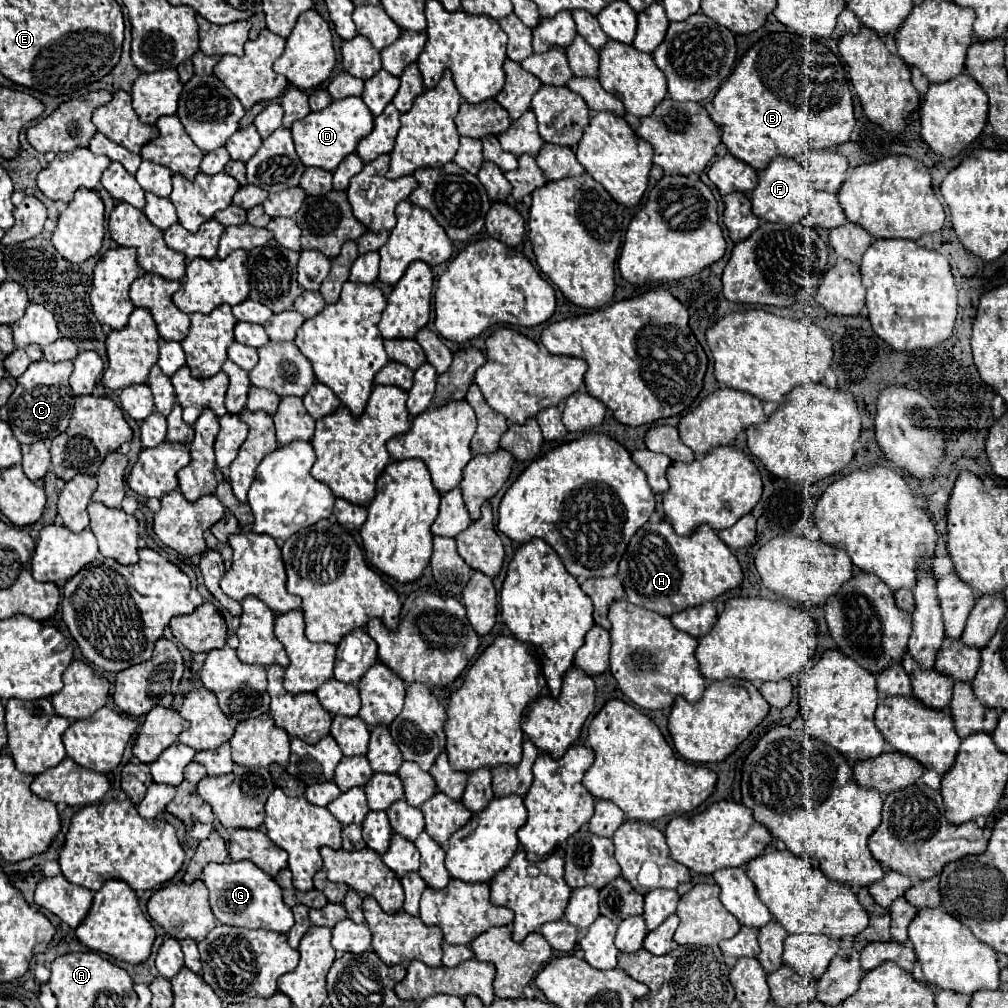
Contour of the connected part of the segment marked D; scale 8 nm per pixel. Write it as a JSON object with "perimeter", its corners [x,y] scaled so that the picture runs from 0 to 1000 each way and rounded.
{"perimeter":[[[346,95],[340,99],[330,99],[322,109],[309,111],[301,119],[291,121],[289,131],[293,139],[293,149],[303,165],[314,165],[322,169],[332,169],[336,161],[352,151],[354,141],[370,129],[370,113],[356,95]]]}

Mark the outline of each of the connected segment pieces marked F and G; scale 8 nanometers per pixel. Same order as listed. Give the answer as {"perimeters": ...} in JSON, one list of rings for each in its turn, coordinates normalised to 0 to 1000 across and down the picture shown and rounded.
{"perimeters":[[[[771,155],[759,169],[753,171],[753,183],[745,190],[747,212],[761,220],[795,220],[803,210],[803,200],[807,198],[809,187],[803,177],[803,169],[799,169],[789,157]]],[[[207,855],[201,863],[201,875],[207,881],[207,895],[213,911],[219,917],[237,919],[237,921],[263,921],[285,927],[291,919],[291,905],[281,895],[281,883],[267,867],[259,865],[251,855],[231,855],[221,857]]]]}

